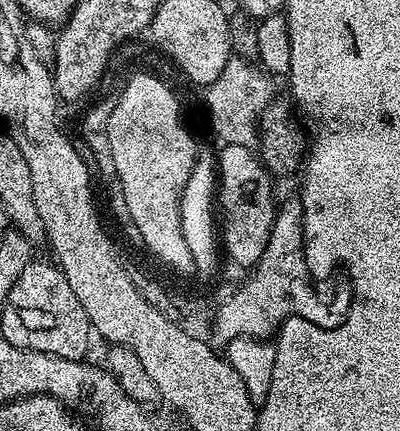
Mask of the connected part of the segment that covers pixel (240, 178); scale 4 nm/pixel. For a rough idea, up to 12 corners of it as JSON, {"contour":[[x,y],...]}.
{"contour":[[251,148],[218,152],[222,248],[255,269],[278,200]]}

